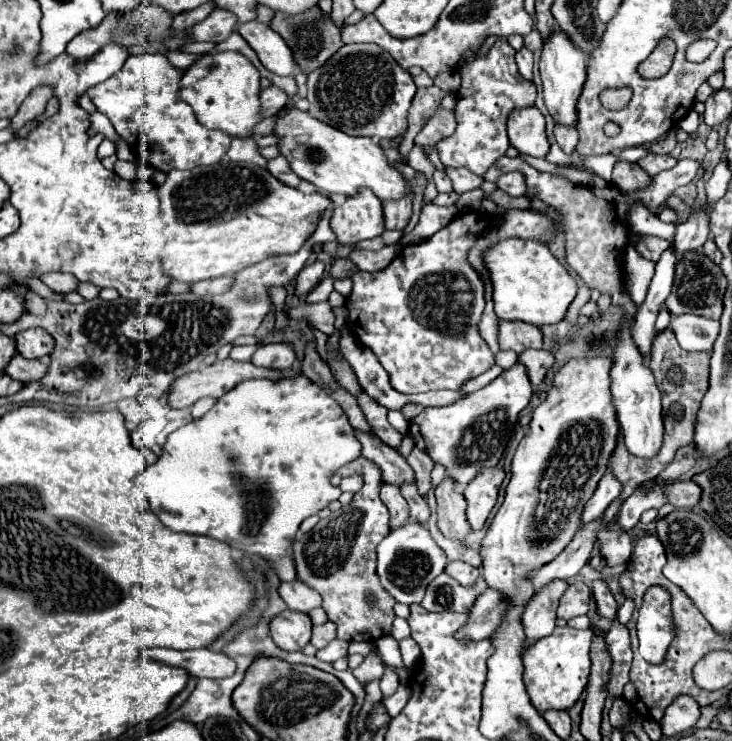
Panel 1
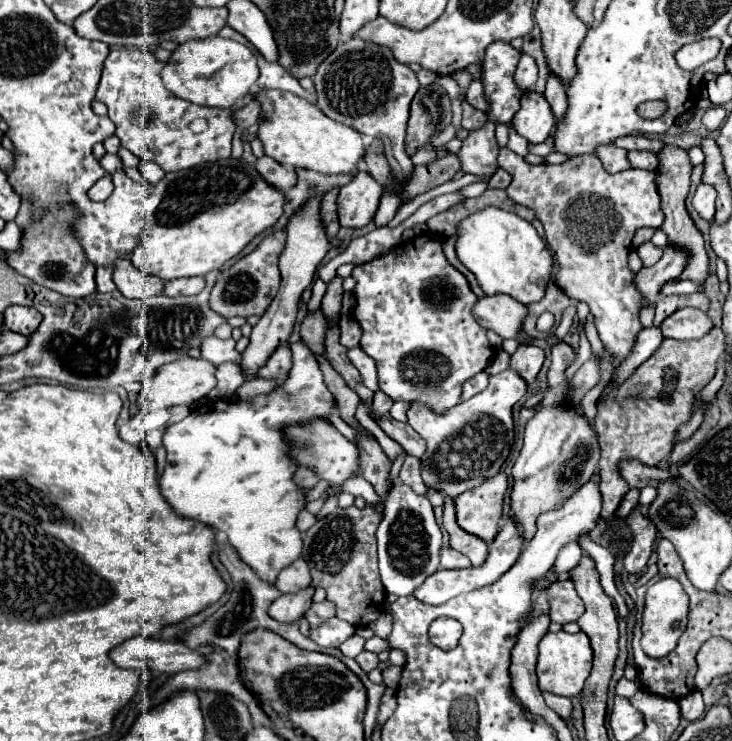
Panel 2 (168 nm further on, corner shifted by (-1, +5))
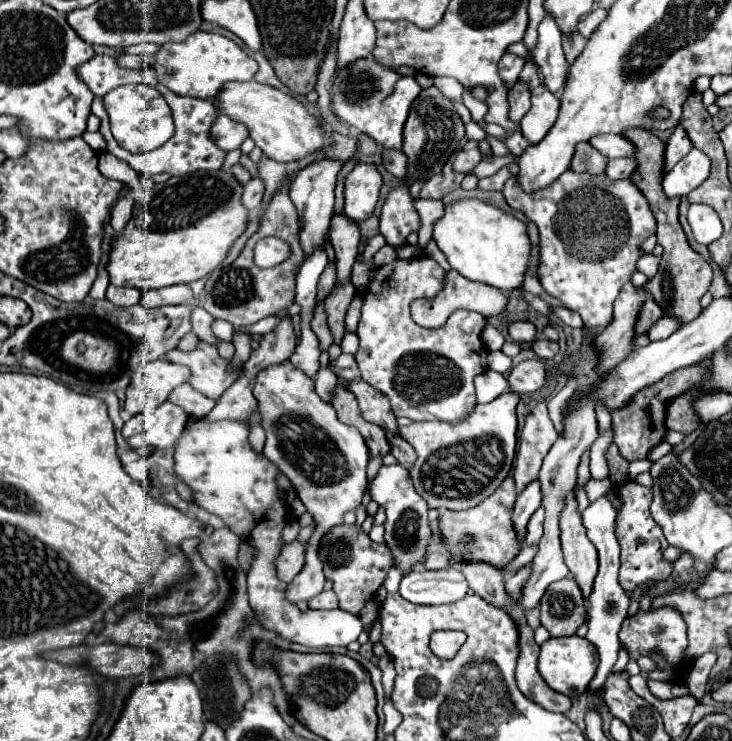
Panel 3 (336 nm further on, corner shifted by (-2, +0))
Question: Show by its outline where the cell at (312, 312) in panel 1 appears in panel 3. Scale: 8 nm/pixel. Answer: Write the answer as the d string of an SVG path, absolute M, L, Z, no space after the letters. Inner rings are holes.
M418 199L418 201L416 201L416 209L418 209L420 221L422 221L422 227L420 227L420 233L418 233L418 237L420 237L418 247L420 247L422 253L424 253L426 243L432 239L430 235L432 235L432 225L434 225L434 221L436 221L440 215L444 215L444 203L442 203L442 201L436 201L436 199Z

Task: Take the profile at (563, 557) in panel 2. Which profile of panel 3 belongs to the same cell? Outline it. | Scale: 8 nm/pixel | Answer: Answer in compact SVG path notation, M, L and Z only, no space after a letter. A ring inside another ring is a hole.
M590 449L584 451L582 459L580 459L580 465L578 465L578 481L576 481L576 487L574 487L574 495L586 485L586 481L590 479L590 471L588 471L588 455L590 455Z

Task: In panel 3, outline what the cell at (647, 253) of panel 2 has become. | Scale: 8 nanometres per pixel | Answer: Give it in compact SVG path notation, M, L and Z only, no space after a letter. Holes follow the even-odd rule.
M642 255L640 261L638 261L638 271L642 271L648 279L654 277L658 273L658 263L660 263L660 257L654 257L654 255Z

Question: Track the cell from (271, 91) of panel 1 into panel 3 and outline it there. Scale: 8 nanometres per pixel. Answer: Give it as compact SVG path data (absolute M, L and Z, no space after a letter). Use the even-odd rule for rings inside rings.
M228 115L216 117L216 121L212 125L212 139L220 149L224 149L224 151L238 149L246 137L248 137L246 125L240 125L240 121L232 121L232 117L228 117Z

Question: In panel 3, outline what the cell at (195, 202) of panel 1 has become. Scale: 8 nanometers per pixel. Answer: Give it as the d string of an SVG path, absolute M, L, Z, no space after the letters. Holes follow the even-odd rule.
M224 169L216 173L196 173L182 181L170 177L164 183L156 183L152 191L140 193L124 235L112 243L108 263L110 283L148 291L192 283L210 275L248 227L248 211L244 211L240 201L242 193L244 187L240 181ZM206 209L210 209L210 213L206 213ZM192 215L196 221L192 221Z

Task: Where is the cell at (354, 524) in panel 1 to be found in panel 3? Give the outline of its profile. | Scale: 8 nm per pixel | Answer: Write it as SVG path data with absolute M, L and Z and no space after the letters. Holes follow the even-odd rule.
M336 525L330 529L320 541L320 559L324 563L324 575L334 583L334 593L338 595L340 609L360 615L370 599L374 599L376 591L384 583L390 567L392 555L384 543L374 543L368 533L358 525Z

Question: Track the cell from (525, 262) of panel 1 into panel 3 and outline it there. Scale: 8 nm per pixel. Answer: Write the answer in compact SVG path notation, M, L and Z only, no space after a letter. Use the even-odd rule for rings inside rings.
M462 199L446 205L446 213L440 221L436 221L432 237L446 255L452 269L456 269L462 277L496 287L504 293L524 287L532 243L526 223L518 221L510 213L480 199Z

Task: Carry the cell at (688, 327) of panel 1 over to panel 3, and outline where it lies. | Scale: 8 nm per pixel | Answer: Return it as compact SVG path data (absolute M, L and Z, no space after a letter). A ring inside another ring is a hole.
M662 317L660 321L656 321L656 323L648 329L648 337L650 337L650 341L666 339L666 337L670 337L678 327L680 327L680 321L676 321L676 317Z

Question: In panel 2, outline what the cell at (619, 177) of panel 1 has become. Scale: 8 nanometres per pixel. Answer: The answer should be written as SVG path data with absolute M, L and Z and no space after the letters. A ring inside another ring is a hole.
M601 144L595 148L595 154L609 174L629 168L627 166L627 152L623 152L623 148L615 148L611 144Z

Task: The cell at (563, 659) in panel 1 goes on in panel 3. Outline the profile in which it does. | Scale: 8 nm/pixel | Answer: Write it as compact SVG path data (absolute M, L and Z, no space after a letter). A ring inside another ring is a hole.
M570 635L570 637L552 637L542 645L540 657L538 657L538 671L542 675L542 679L558 693L564 693L568 697L578 697L582 693L586 693L588 683L592 681L594 673L598 667L598 653L596 647L578 637L578 635Z

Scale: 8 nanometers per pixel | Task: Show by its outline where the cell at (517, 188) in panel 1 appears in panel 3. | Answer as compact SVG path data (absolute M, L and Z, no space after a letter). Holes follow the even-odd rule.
M502 167L496 175L492 175L492 177L488 177L488 179L480 179L480 183L478 183L478 189L482 189L482 191L502 191L502 187L504 187L504 183L510 179L510 171L508 171L508 167Z

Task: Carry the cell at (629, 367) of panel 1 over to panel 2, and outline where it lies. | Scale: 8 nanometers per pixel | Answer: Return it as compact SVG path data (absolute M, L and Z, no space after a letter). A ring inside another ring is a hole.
M509 148L499 150L499 168L507 170L513 178L505 190L507 196L517 204L535 210L539 220L543 216L545 240L555 256L555 262L559 264L555 284L569 298L585 302L589 306L589 312L595 318L599 338L603 340L607 352L615 356L615 364L619 364L619 360L623 360L623 356L631 352L631 340L635 340L635 336L641 330L639 322L641 296L639 292L635 292L633 272L627 268L627 254L631 248L629 244L637 228L663 224L663 212L659 208L659 192L655 188L655 172L629 168L617 174L607 174L595 154L575 156L557 166L545 166L545 164L535 166L525 162L525 158L517 156Z

